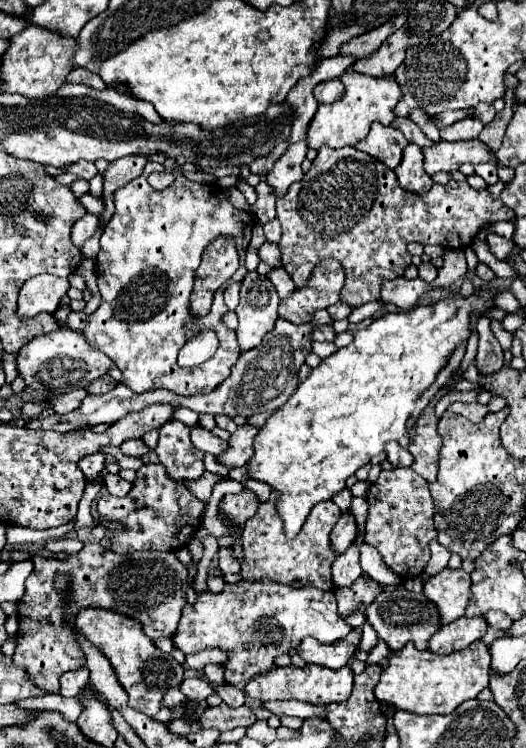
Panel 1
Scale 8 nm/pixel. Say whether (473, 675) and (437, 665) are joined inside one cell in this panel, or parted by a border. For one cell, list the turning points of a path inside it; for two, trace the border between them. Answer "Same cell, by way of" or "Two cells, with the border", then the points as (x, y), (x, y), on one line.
Same cell, by way of (466, 666)

